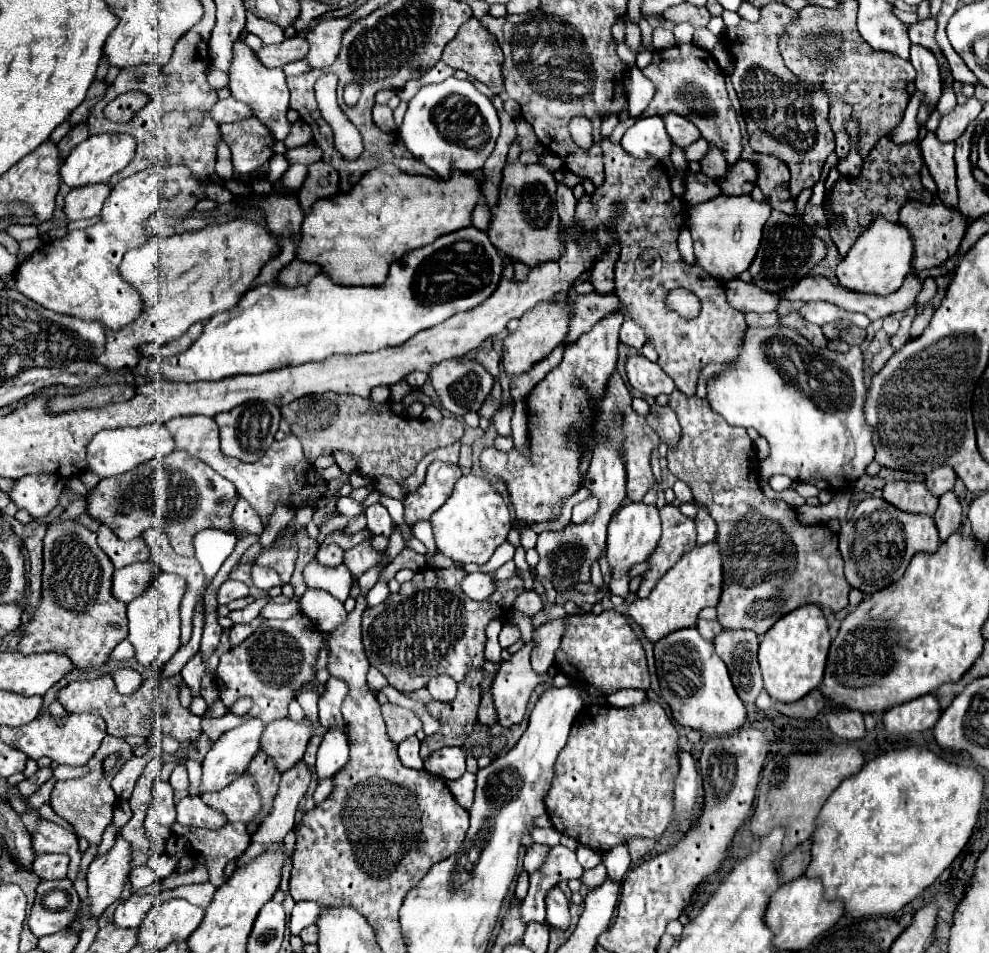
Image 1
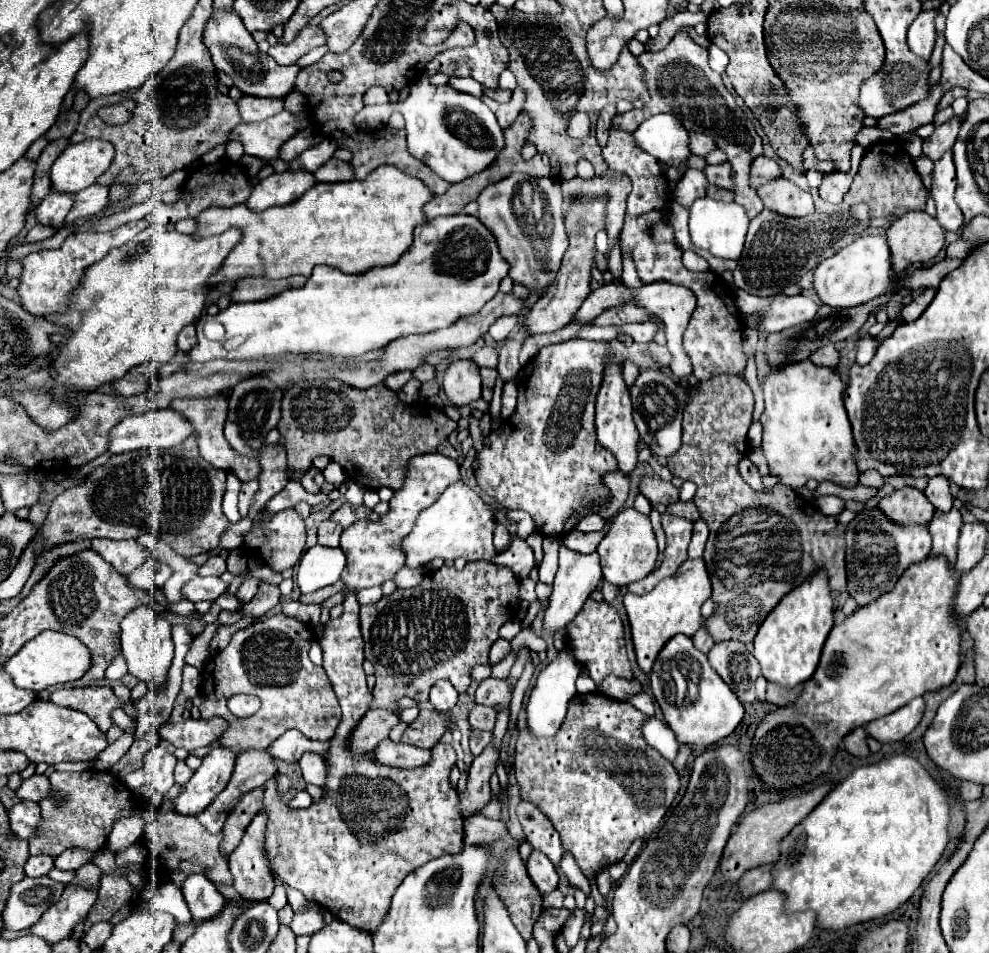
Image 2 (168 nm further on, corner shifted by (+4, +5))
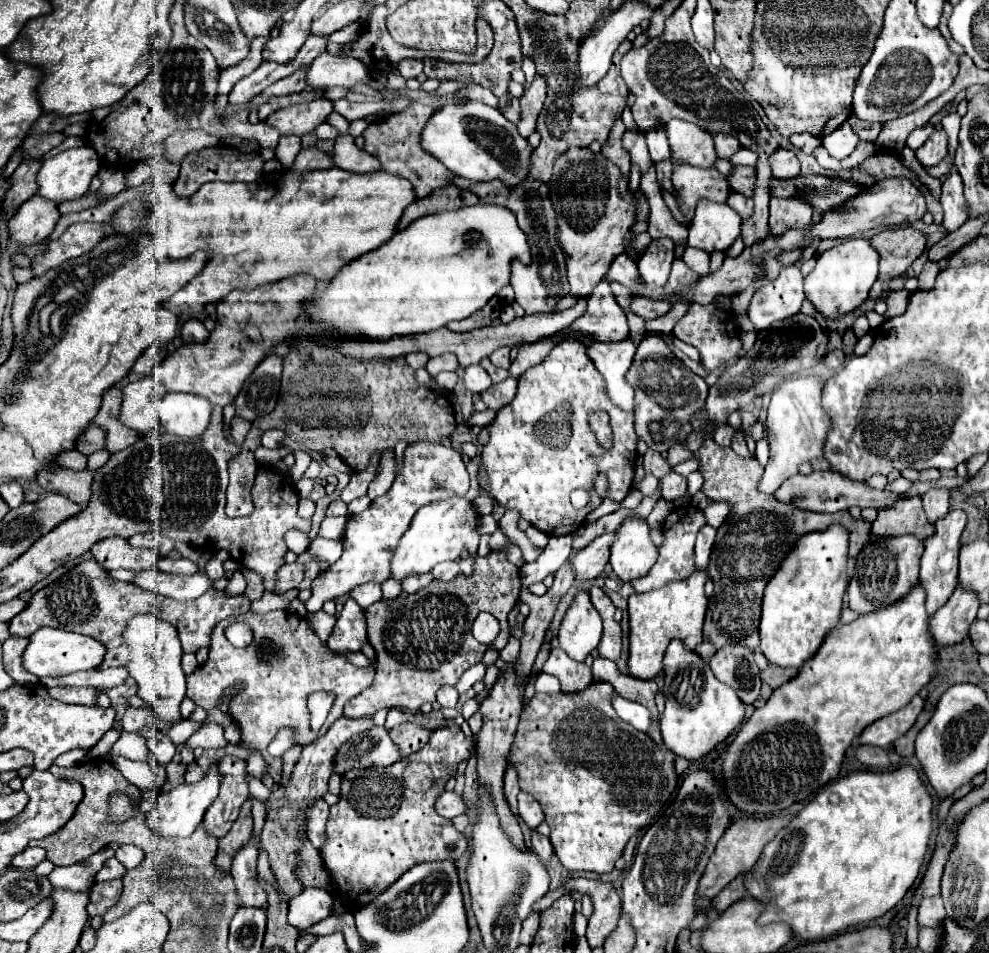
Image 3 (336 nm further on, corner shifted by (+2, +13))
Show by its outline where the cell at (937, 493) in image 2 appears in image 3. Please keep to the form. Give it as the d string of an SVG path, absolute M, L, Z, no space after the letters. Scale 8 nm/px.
M931 488L921 498L929 522L935 522L949 512L949 488Z

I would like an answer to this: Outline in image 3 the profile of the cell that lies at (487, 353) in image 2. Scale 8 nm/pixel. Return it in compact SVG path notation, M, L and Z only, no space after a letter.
M499 348L499 350L495 350L491 356L489 356L489 360L495 364L495 366L499 366L499 368L509 368L509 348Z

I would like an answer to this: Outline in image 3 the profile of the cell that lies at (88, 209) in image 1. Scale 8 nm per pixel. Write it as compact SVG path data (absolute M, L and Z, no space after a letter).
M35 194L25 204L21 204L17 214L9 222L11 238L21 244L41 242L53 232L53 226L59 222L59 218L61 212L57 210L57 204Z

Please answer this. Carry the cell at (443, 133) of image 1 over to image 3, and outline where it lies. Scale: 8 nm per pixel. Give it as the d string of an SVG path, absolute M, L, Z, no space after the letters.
M479 100L473 102L447 102L439 106L421 130L421 148L441 160L453 174L487 182L501 178L507 186L515 186L529 178L529 156L533 148L523 140L513 122L509 122L497 108Z

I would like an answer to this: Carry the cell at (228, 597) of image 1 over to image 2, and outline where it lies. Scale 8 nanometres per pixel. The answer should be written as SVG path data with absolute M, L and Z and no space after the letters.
M195 576L187 584L183 584L181 596L189 602L201 602L201 600L213 602L225 590L227 590L227 584L221 578L213 578L213 576L199 578L199 576Z

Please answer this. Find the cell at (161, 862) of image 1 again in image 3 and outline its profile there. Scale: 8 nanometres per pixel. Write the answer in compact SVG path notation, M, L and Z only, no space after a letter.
M111 858L109 862L103 864L103 868L97 872L97 880L99 882L105 882L105 880L113 880L113 878L119 878L119 876L125 876L125 866L117 860L117 858Z

